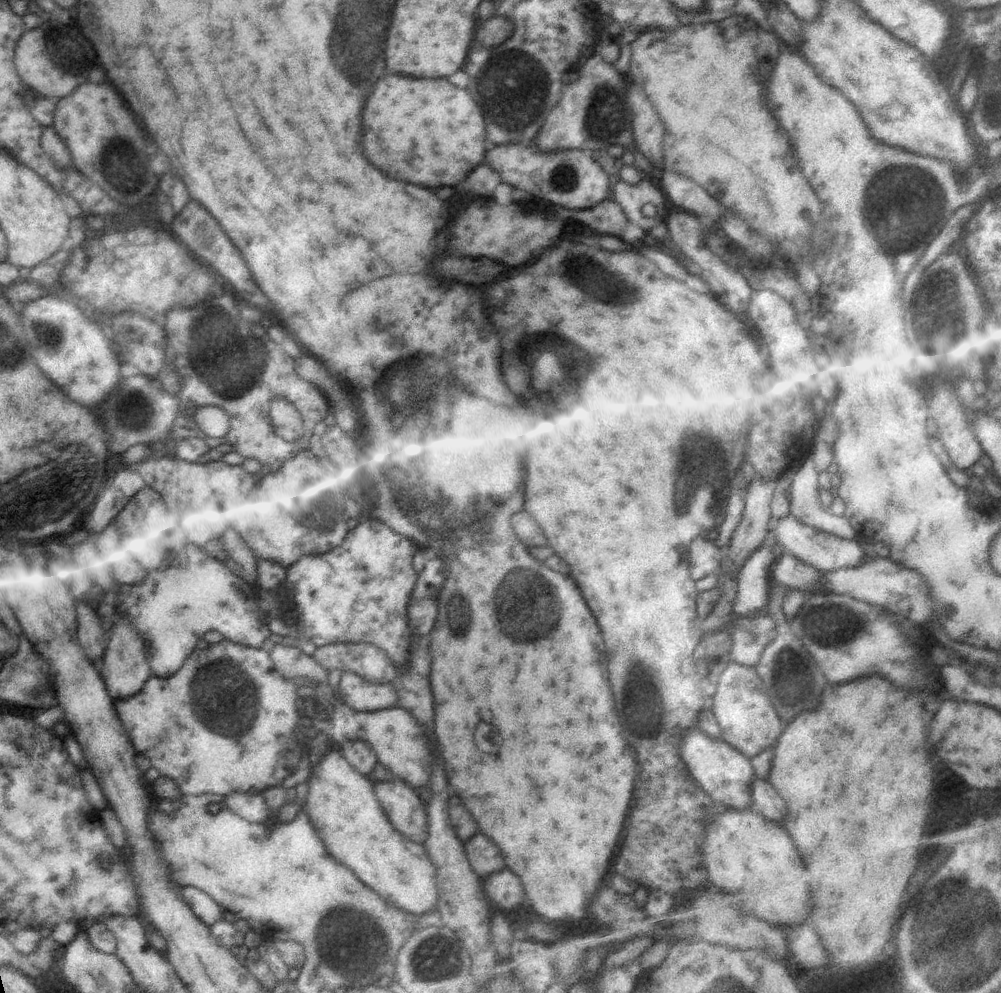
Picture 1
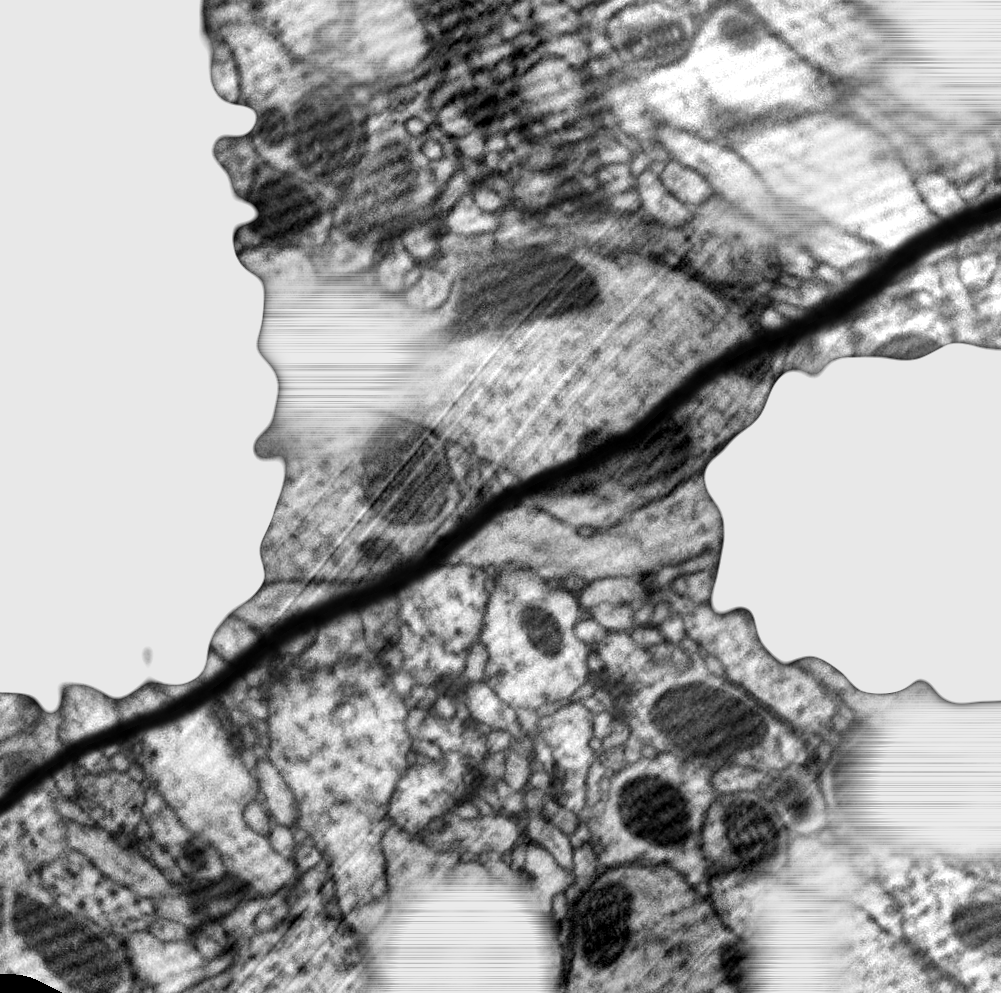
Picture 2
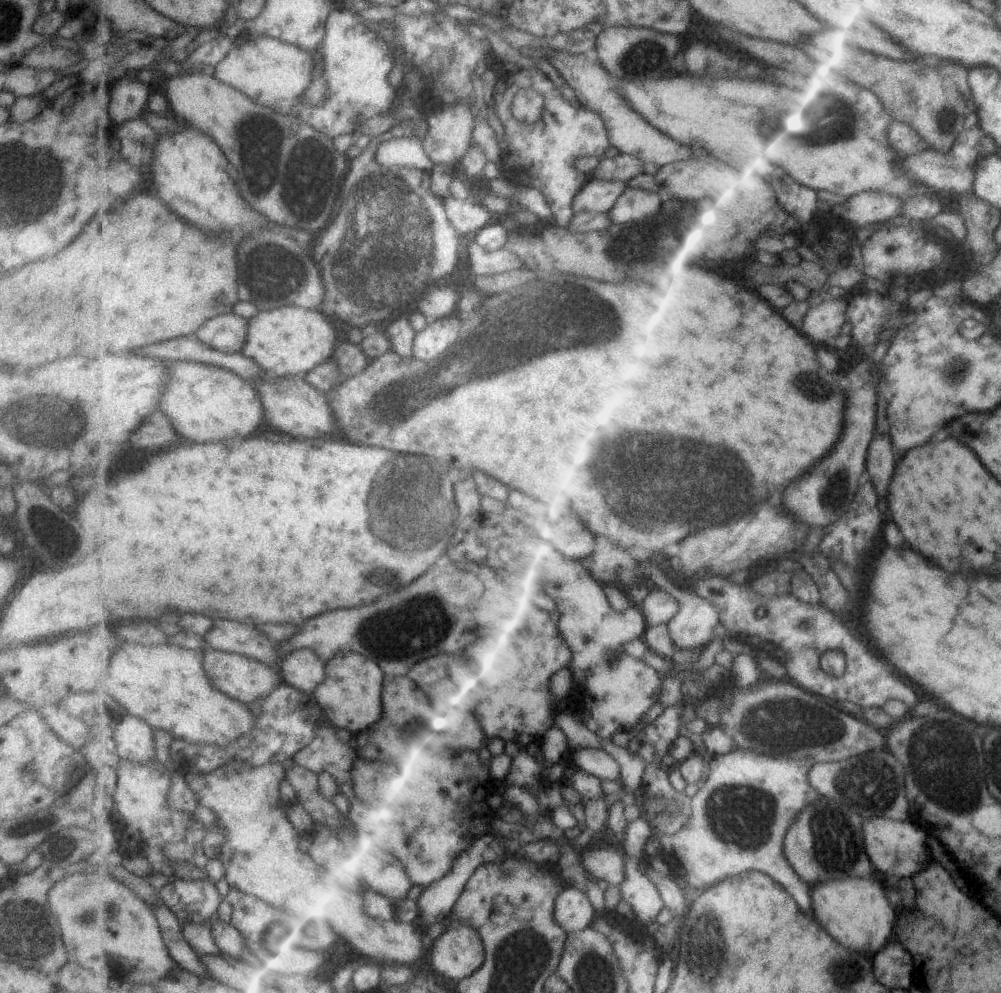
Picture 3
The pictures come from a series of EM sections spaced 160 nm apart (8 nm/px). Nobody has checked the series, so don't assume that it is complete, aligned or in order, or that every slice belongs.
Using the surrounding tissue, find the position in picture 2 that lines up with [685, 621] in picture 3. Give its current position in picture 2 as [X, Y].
[618, 603]

